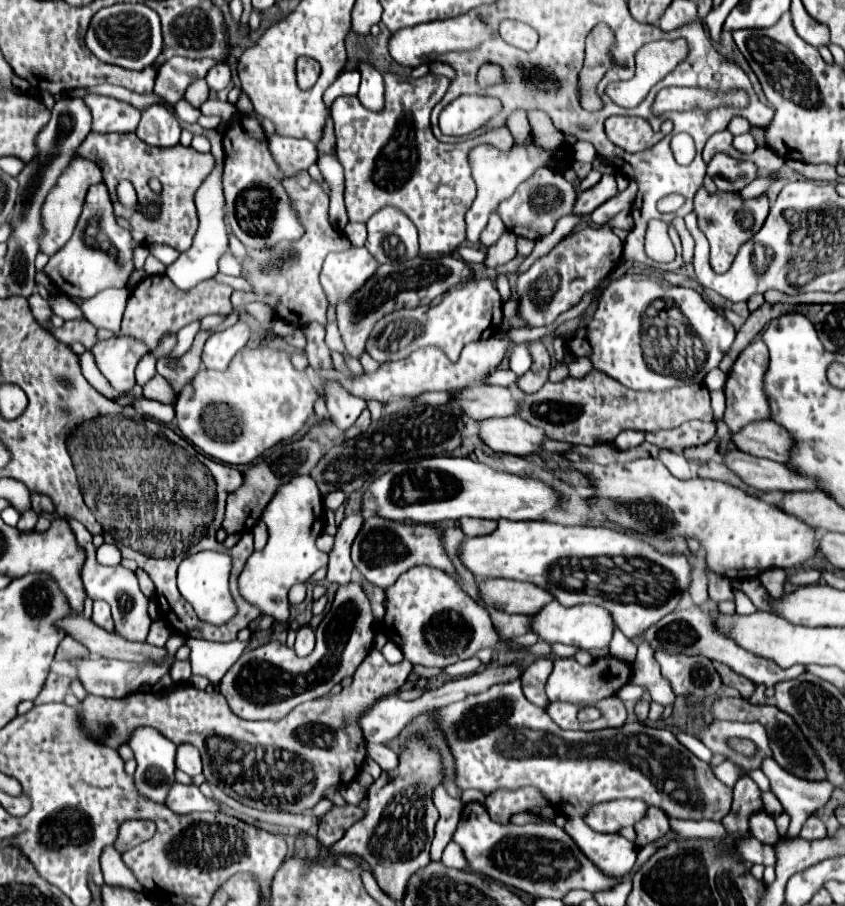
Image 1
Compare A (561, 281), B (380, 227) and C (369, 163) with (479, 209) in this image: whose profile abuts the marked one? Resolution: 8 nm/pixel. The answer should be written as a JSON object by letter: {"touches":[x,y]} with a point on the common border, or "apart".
{"A":"apart","B":"apart","C":{"touches":[474,181]}}

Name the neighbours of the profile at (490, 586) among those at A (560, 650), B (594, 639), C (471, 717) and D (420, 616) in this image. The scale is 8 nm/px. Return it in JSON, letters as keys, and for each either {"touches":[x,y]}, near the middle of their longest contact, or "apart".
{"A":"apart","B":{"touches":[543,607]},"C":"apart","D":{"touches":[482,601]}}

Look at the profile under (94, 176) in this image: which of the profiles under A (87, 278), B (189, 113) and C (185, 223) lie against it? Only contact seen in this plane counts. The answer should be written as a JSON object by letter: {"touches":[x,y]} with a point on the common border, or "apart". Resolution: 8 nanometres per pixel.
{"A":{"touches":[78,218]},"B":"apart","C":{"touches":[95,163]}}

